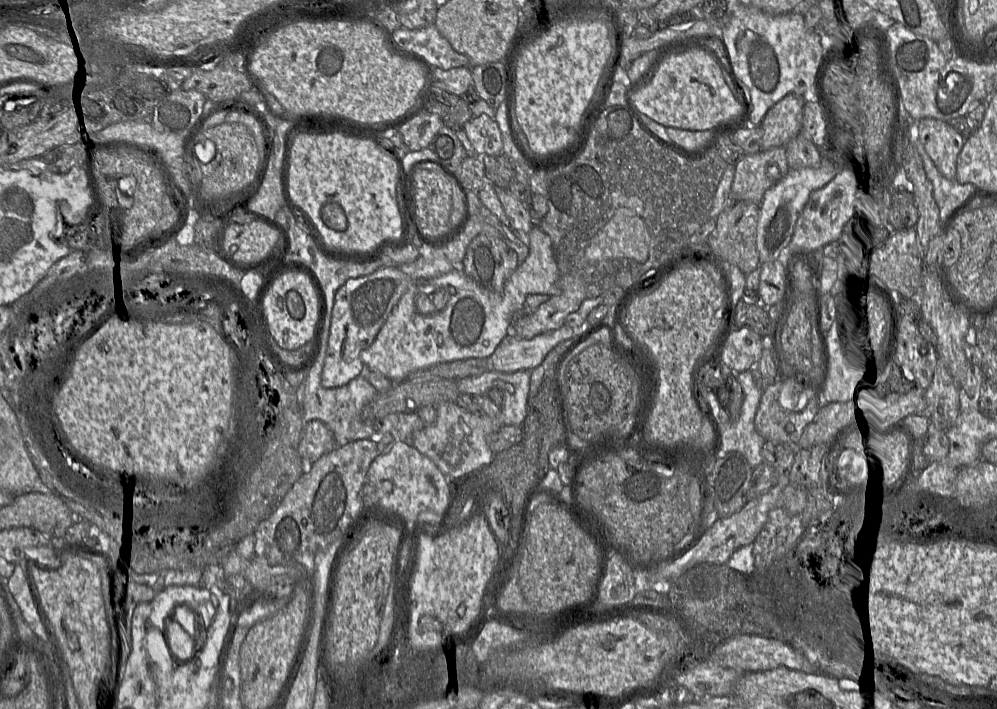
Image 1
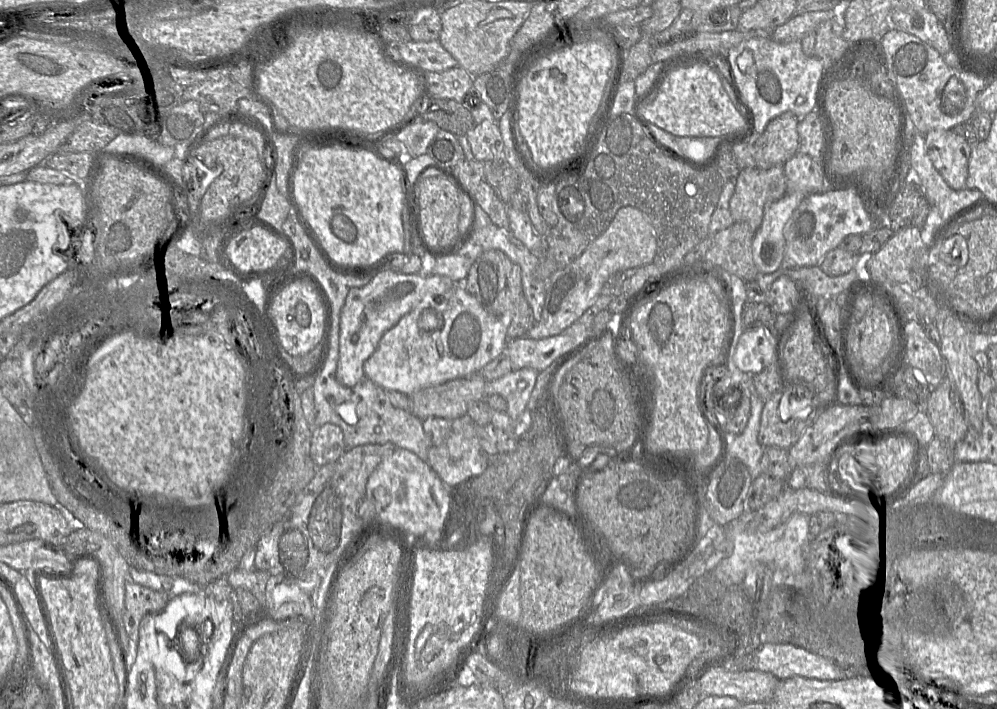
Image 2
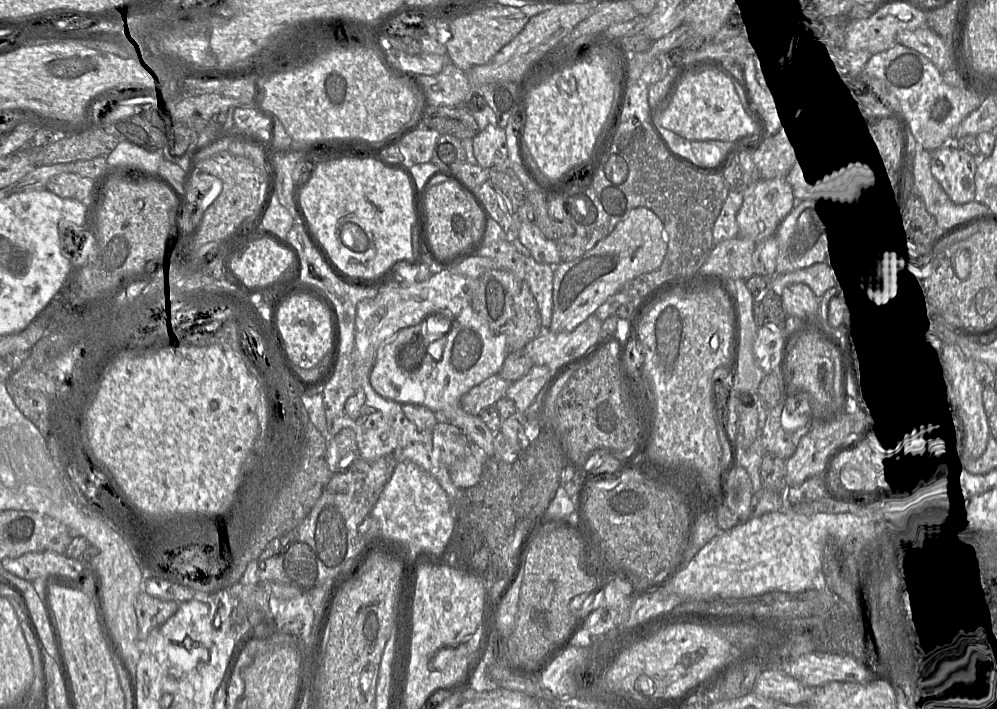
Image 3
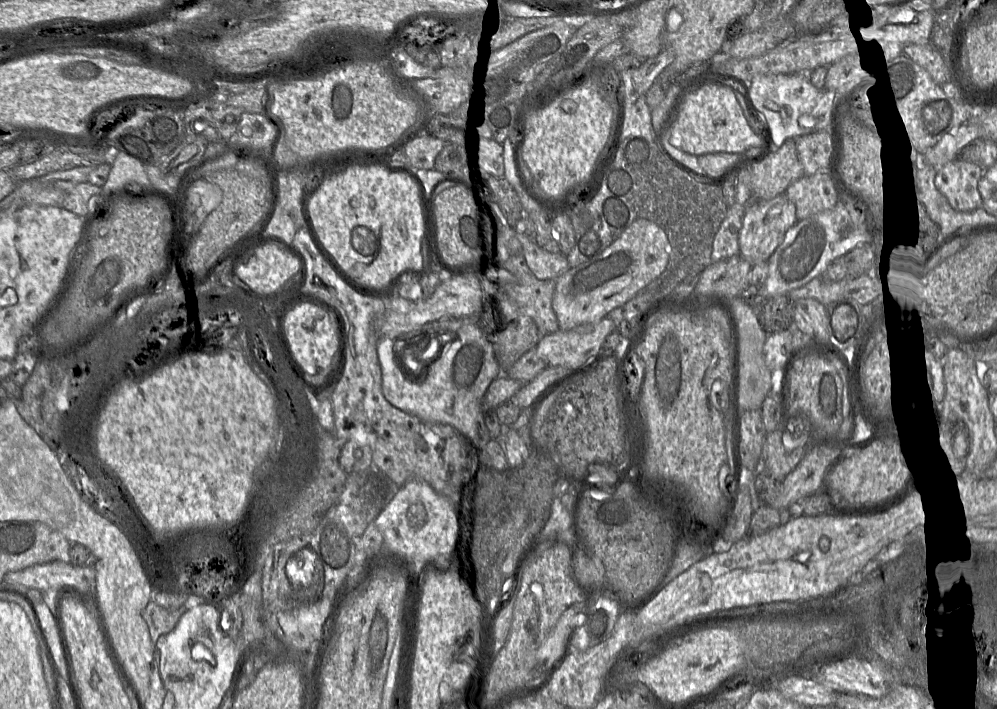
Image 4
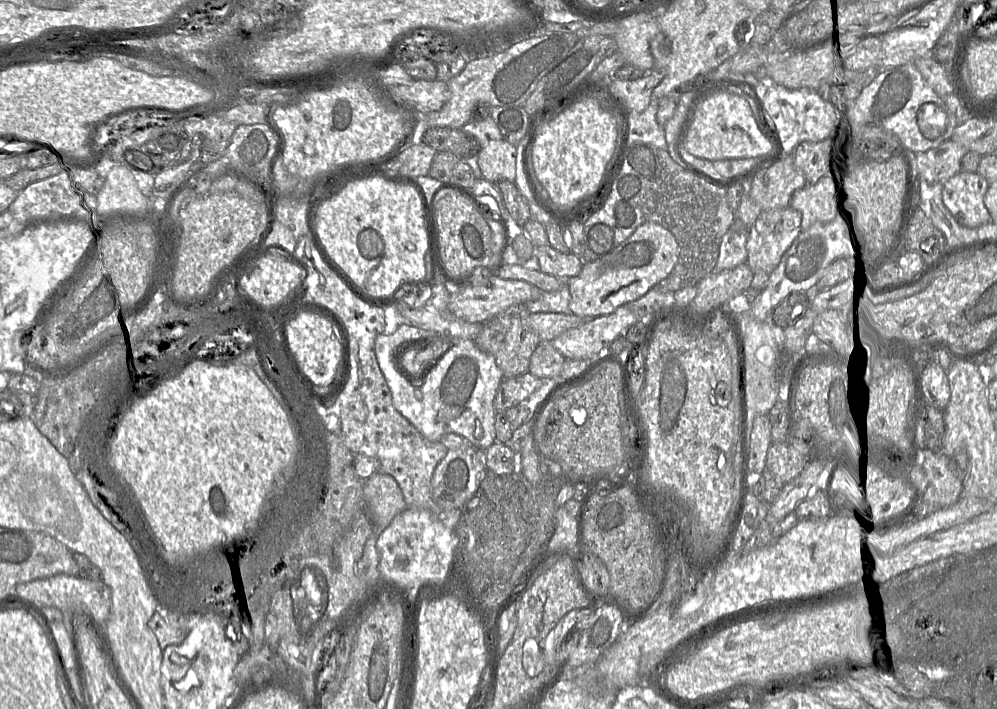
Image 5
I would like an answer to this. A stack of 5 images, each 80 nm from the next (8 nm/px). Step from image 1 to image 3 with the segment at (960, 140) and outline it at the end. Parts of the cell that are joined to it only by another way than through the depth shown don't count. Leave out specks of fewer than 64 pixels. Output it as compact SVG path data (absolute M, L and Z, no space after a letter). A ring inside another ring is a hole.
M952 143L931 152L931 171L950 199L964 204L975 199L975 172L979 156Z

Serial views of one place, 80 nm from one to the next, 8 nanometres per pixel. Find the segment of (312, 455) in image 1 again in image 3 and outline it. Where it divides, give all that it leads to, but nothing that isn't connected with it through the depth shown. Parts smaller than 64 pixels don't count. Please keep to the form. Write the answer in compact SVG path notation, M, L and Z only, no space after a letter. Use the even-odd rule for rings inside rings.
M350 428L341 429L328 439L326 462L332 472L344 472L360 458L355 432Z

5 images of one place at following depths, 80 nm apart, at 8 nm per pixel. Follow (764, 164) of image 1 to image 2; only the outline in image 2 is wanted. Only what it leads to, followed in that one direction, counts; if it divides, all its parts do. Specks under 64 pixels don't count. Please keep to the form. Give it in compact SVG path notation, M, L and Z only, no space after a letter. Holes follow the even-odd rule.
M784 165L768 169L742 169L735 180L730 211L735 222L748 224L755 232L761 226L766 207L787 193Z

